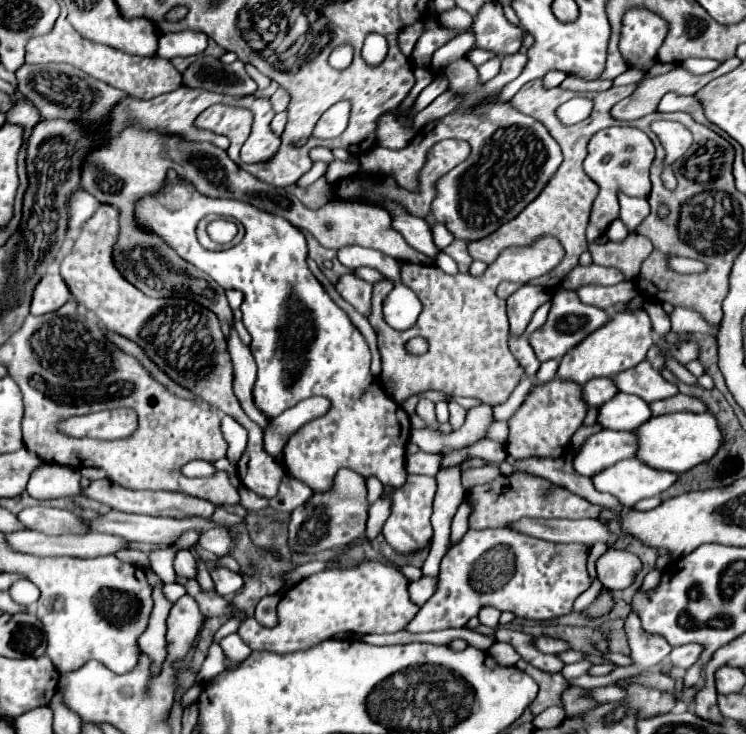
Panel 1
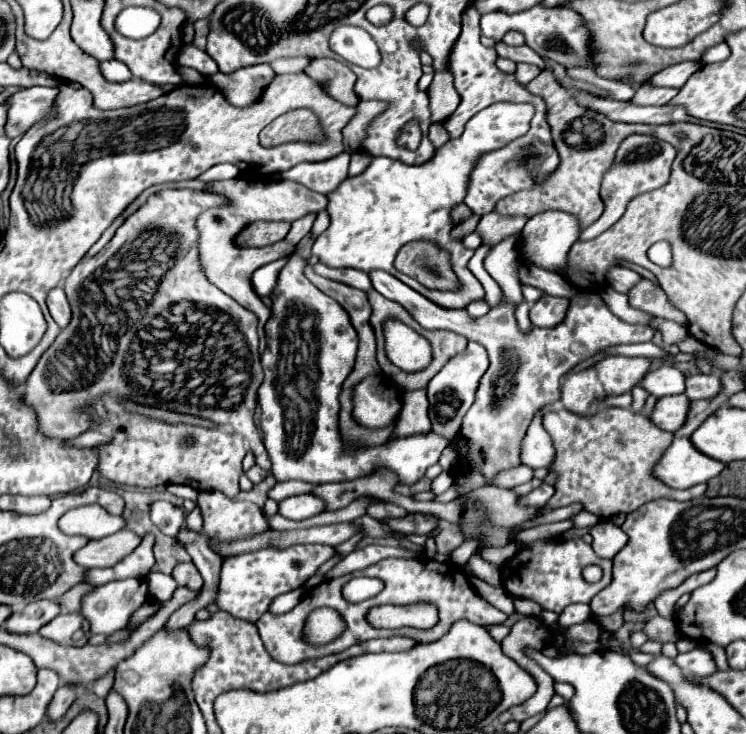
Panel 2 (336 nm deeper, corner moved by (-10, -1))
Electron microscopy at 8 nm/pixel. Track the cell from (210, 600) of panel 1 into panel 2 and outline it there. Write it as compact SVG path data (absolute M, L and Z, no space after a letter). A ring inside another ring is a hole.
M178 563L172 571L172 579L178 583L178 587L188 587L190 591L202 589L202 577L198 569L192 563Z

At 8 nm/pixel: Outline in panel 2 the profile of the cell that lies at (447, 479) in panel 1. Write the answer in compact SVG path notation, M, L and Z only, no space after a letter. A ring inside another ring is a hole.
M510 543L510 545L502 545L502 547L482 547L482 549L478 549L478 553L480 553L480 557L484 559L484 561L488 561L488 563L492 563L492 565L502 565L506 559L510 559L510 557L514 557L516 553L518 553L518 549L520 549L520 545L518 543Z

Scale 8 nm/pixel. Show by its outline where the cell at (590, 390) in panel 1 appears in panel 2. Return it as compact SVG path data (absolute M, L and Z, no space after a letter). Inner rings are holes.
M662 365L658 369L650 369L646 377L640 381L640 387L654 397L676 395L684 391L684 375L676 367Z

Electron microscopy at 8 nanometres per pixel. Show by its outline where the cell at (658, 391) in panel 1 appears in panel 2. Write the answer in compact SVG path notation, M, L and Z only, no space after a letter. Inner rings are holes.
M712 373L712 375L688 375L686 377L686 389L684 395L694 401L694 399L708 399L712 395L716 395L720 391L720 375Z

